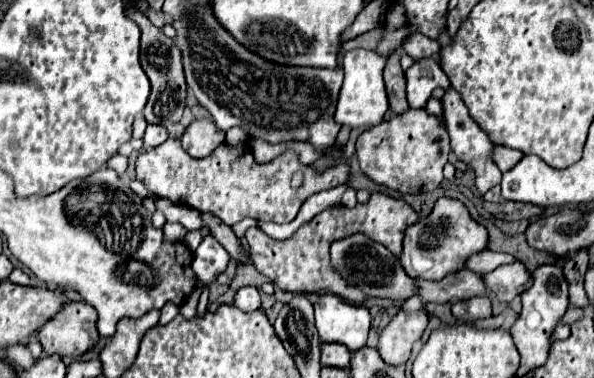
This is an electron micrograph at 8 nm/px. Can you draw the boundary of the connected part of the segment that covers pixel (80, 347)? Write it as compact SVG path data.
M67 301L55 317L51 317L39 331L37 339L47 355L59 353L79 357L91 349L97 339L97 311L85 301Z

